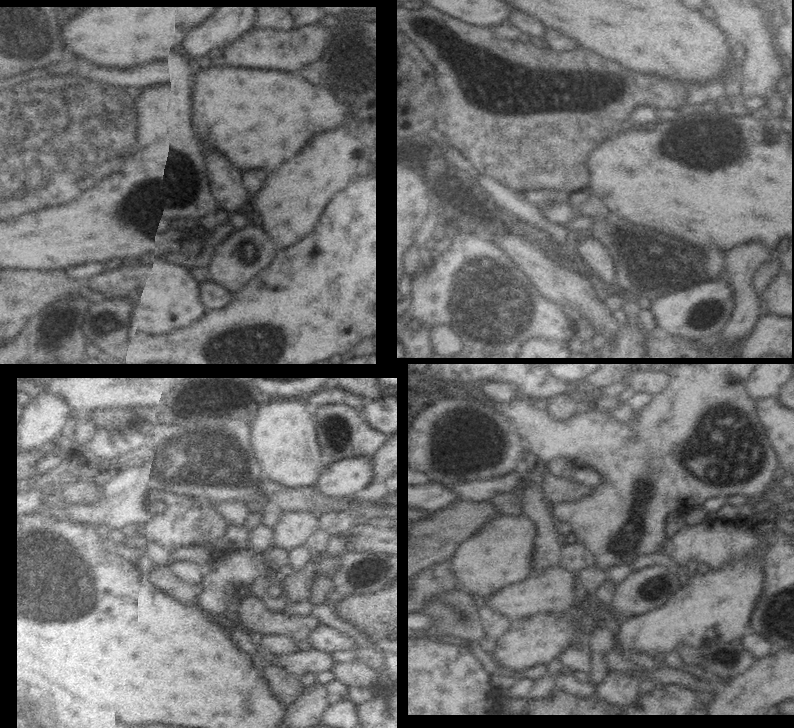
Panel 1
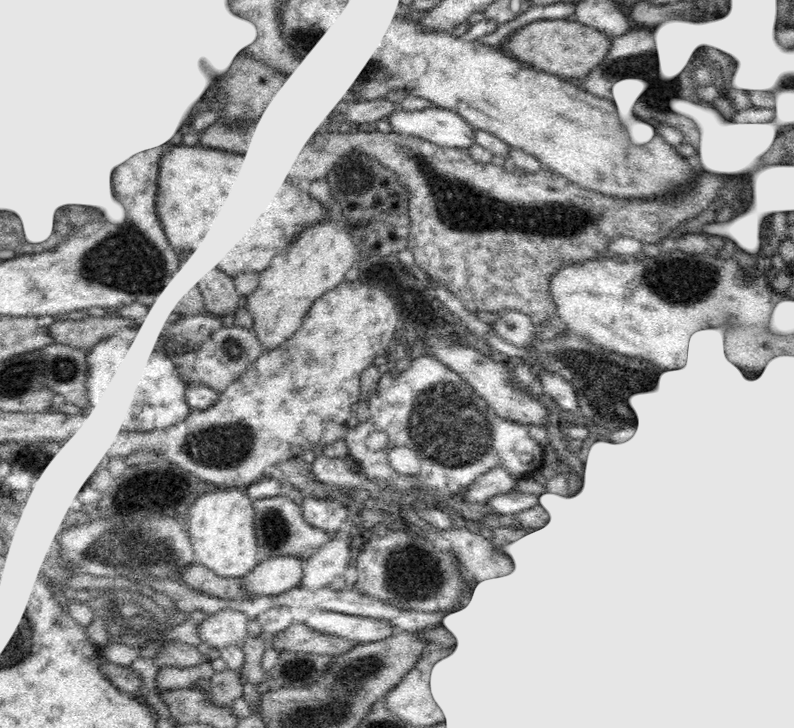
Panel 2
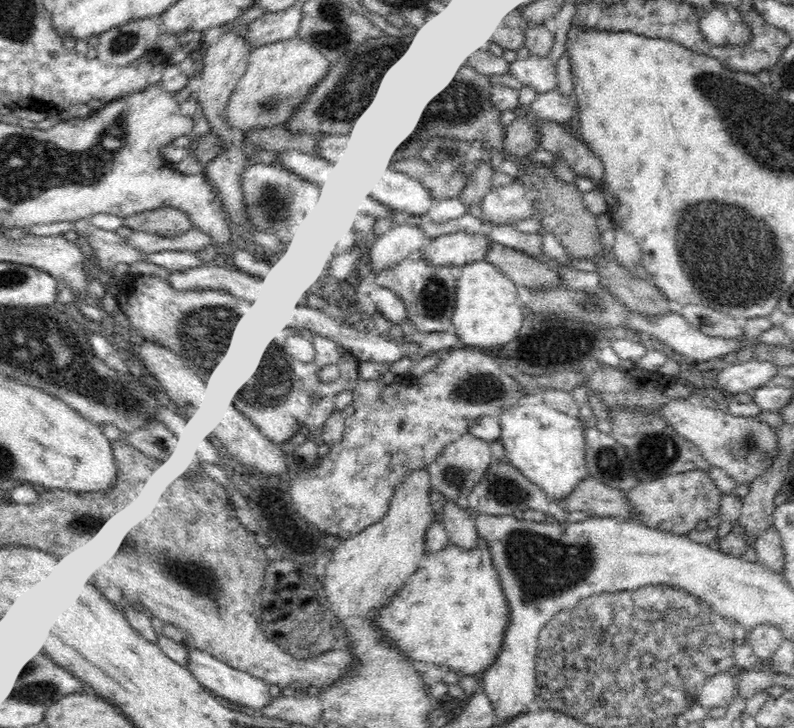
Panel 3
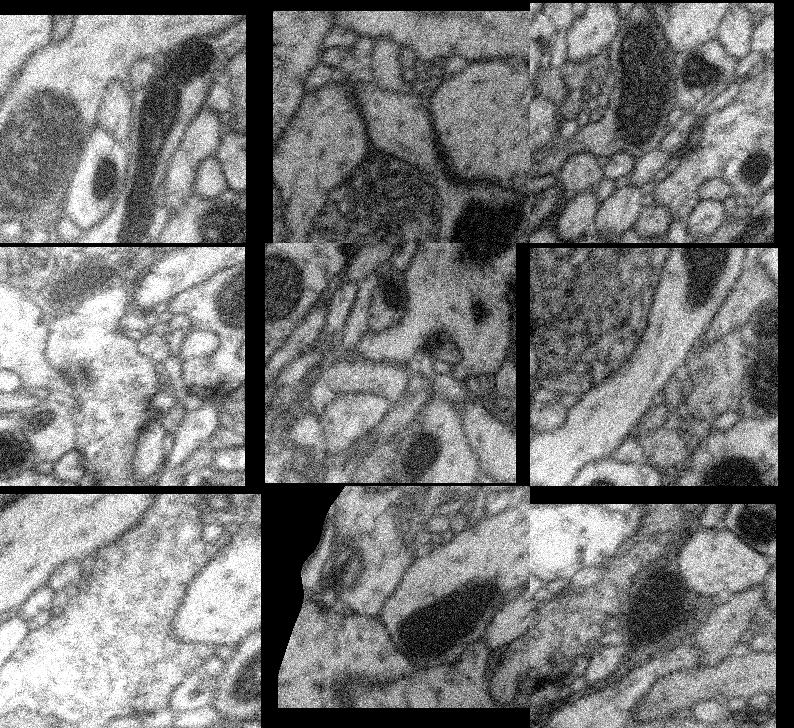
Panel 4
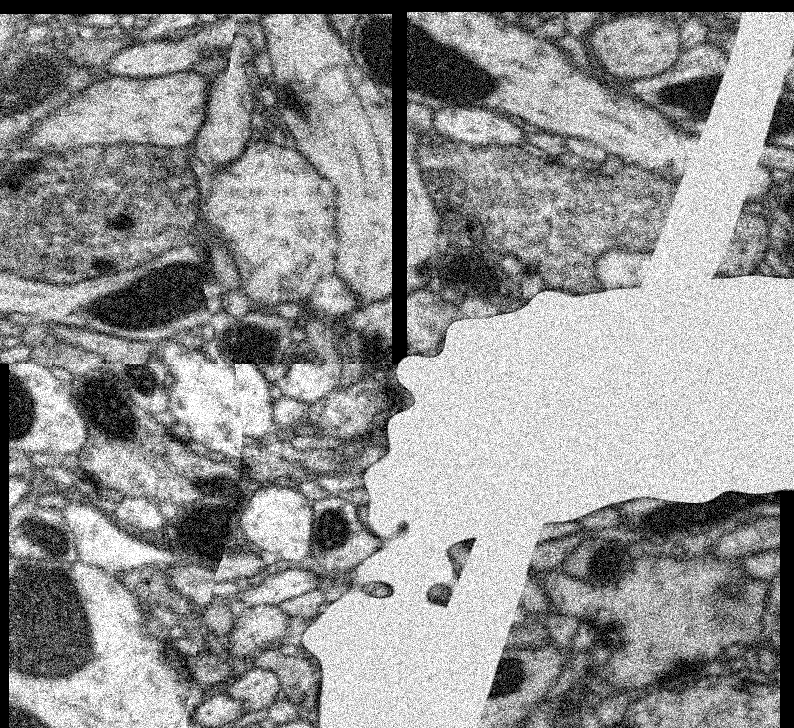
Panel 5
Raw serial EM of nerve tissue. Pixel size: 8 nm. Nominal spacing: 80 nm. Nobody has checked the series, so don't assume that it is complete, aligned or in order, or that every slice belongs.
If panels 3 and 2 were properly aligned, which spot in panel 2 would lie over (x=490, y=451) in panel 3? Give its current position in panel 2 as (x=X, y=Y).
(x=198, y=380)

